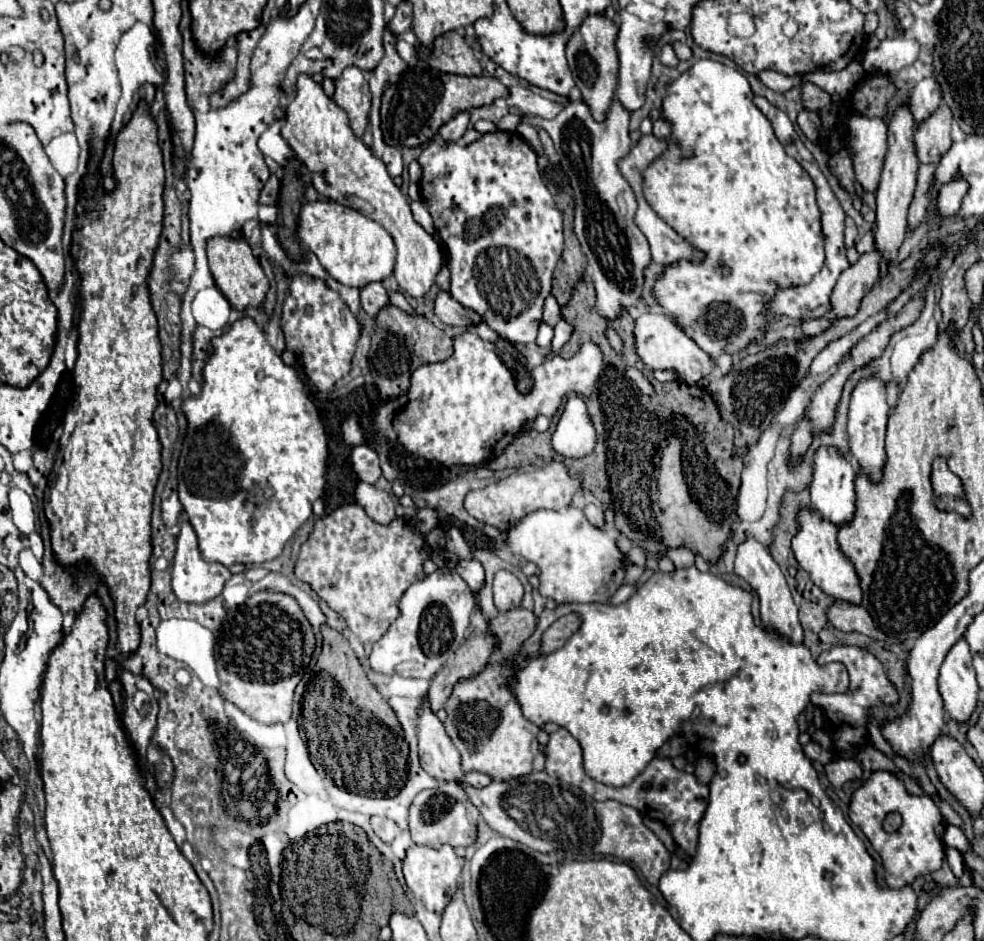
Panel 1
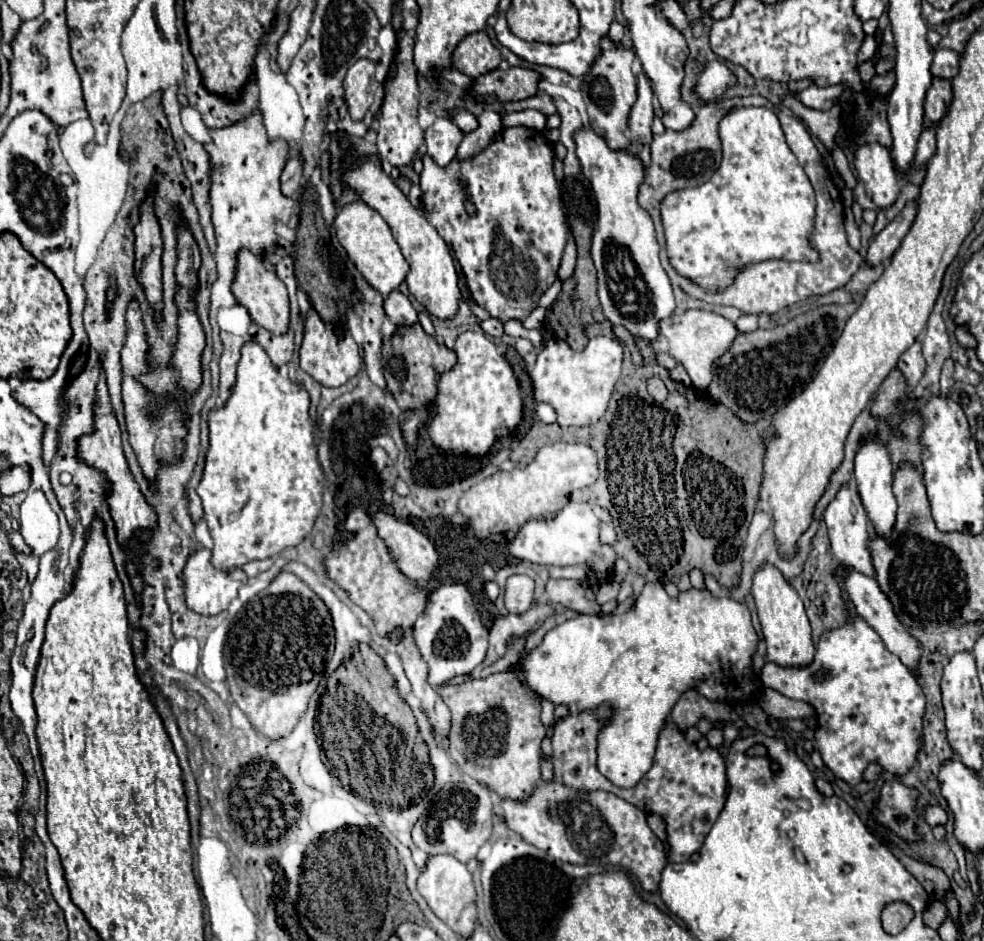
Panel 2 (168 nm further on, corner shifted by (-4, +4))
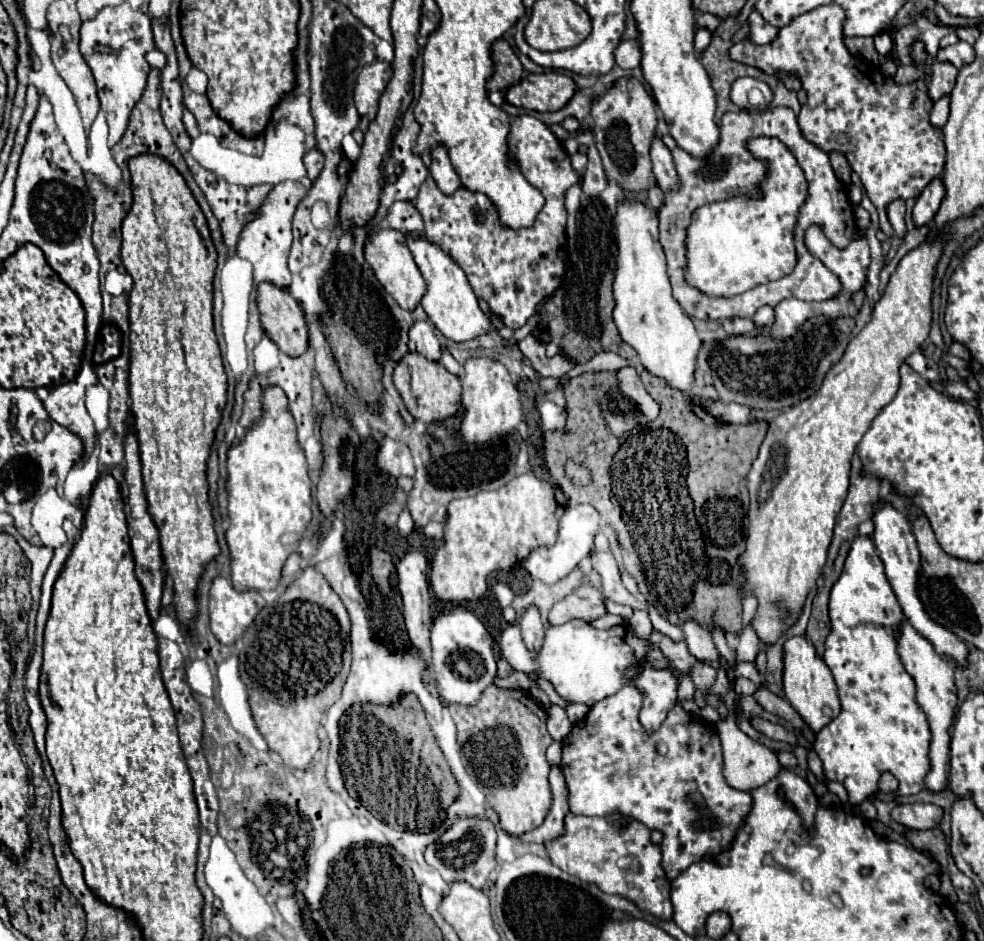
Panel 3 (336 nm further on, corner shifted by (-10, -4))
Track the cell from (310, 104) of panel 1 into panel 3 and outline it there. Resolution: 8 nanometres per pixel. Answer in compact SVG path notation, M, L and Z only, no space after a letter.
M407 234L407 246L427 284L427 292L421 298L421 306L427 312L429 320L441 330L441 334L445 334L449 340L465 342L465 340L471 340L471 338L487 332L491 328L491 322L481 312L477 298L467 282L465 272L461 270L461 266L437 242L429 242L423 234L421 236Z

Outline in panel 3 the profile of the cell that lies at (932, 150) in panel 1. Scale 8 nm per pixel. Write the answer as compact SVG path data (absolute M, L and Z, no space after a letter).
M933 62L931 66L931 76L929 76L929 98L937 102L943 96L949 96L949 92L955 86L959 70L953 64L943 64L943 62Z

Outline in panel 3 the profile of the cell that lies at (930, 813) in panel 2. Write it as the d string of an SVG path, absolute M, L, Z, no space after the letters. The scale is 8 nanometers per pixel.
M901 804L895 806L891 812L893 820L905 824L907 828L913 830L929 830L939 826L941 818L943 818L943 810L935 804Z

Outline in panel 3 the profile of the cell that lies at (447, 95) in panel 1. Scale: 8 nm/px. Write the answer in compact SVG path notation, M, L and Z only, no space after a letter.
M559 72L529 74L525 82L529 84L527 90L523 84L515 84L505 90L505 100L525 110L555 112L563 108L575 94L575 82Z

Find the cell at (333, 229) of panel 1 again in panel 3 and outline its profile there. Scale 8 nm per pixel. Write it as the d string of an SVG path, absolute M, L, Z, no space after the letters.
M375 228L365 240L363 254L367 264L373 268L379 284L397 300L403 310L413 310L425 292L425 280L405 244L405 236L393 228Z

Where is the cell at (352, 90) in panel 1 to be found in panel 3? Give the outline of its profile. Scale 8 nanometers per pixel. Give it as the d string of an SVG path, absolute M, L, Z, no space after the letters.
M375 60L371 64L367 64L359 76L357 76L357 86L355 86L355 106L357 106L357 112L369 120L375 118L377 114L377 104L379 104L379 98L391 78L391 64L387 62L381 62L381 60Z

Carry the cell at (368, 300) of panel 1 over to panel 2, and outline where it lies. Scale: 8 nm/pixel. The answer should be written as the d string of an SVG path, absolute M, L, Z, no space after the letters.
M399 290L391 292L385 298L385 314L389 316L389 320L397 326L413 326L417 324L417 310L413 308L413 304L409 302L407 296L403 296Z

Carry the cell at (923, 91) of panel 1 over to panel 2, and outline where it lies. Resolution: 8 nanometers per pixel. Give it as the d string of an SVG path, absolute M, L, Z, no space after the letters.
M937 48L931 64L931 74L951 80L957 72L959 72L959 52L951 48Z

